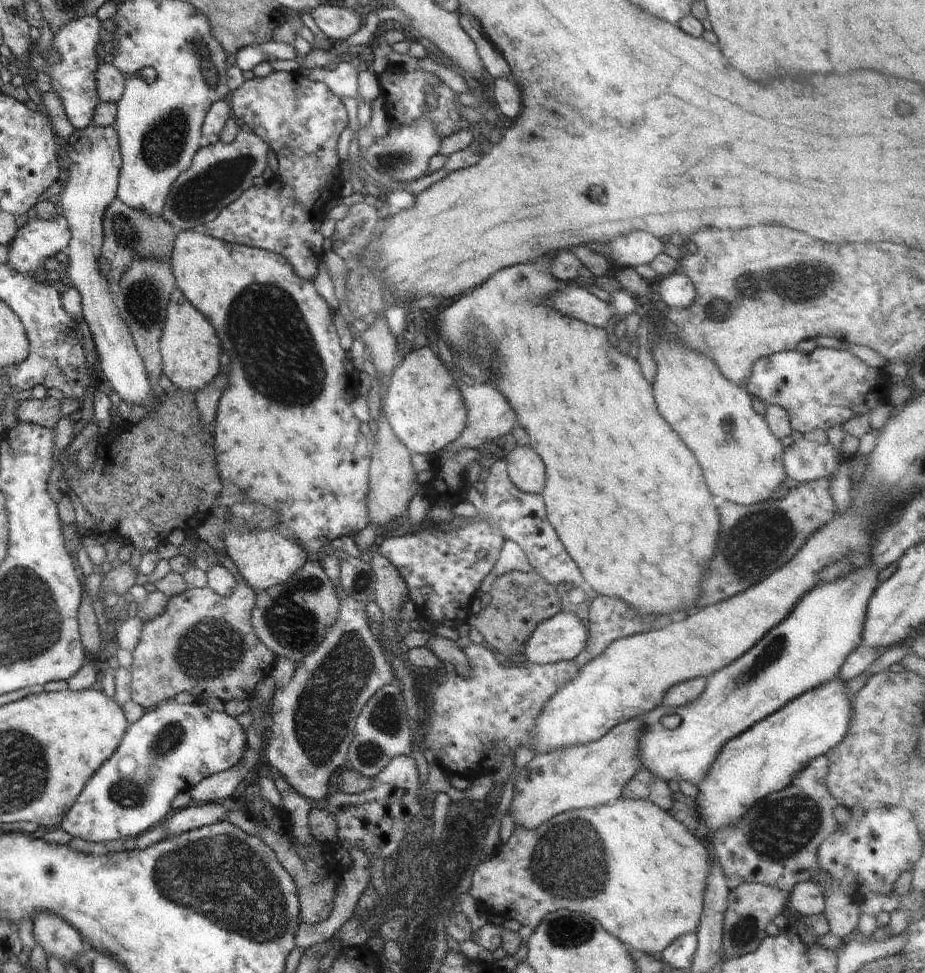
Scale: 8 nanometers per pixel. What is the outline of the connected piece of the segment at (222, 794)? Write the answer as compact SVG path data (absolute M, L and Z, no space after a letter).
M247 748L243 757L232 768L214 773L212 776L203 778L190 791L196 802L220 802L229 798L238 788L238 784L253 774L254 766L258 762L259 754L254 749Z

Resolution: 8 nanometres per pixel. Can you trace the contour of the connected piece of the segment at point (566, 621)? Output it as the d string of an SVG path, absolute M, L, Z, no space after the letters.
M560 611L534 627L521 652L530 663L545 665L576 658L586 643L586 629L576 613Z

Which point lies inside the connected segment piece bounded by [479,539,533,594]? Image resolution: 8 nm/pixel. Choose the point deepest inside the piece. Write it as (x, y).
(511, 558)

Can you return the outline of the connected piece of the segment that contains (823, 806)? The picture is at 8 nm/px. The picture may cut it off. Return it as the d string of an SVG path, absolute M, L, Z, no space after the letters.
M826 755L815 758L786 788L770 794L769 797L764 797L762 802L758 802L758 806L749 807L736 825L718 833L712 833L709 842L710 854L717 859L728 880L734 880L736 885L748 882L760 883L785 891L790 896L791 890L799 882L814 878L814 874L822 868L817 857L819 846L830 838L838 827L834 818L837 802L825 783L828 773L829 758Z

